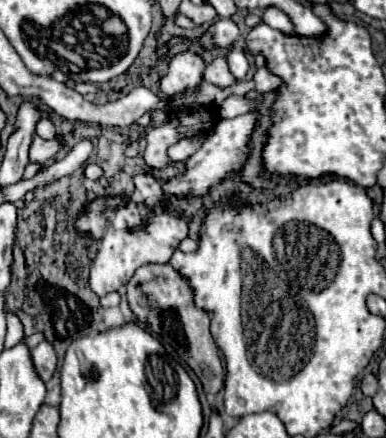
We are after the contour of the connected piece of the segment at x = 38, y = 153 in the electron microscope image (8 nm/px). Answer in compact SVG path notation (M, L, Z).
M35 136L33 146L29 150L29 158L31 158L31 162L41 162L43 164L45 160L53 158L61 150L61 146L63 146L61 136L55 136L51 140L43 140L43 138Z

